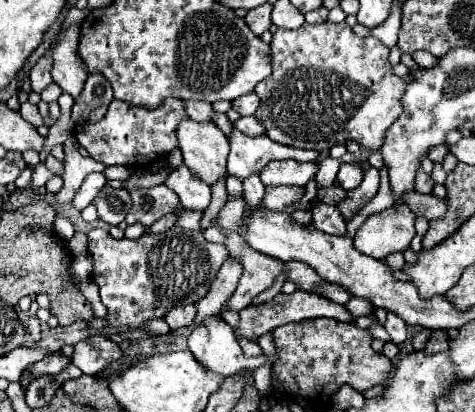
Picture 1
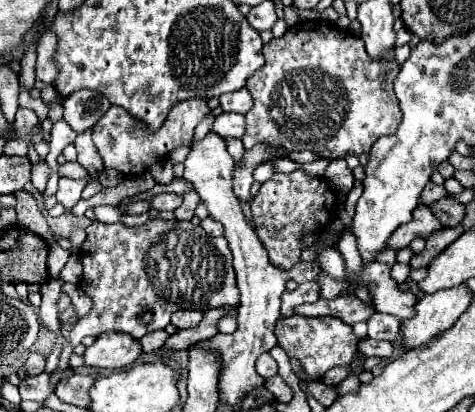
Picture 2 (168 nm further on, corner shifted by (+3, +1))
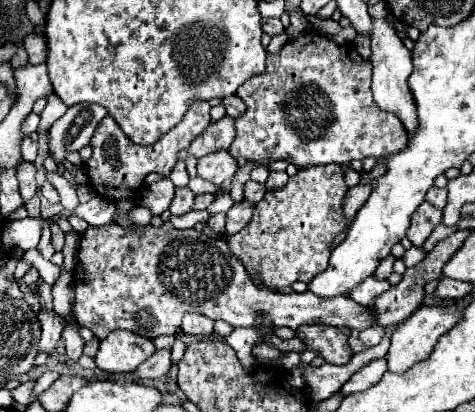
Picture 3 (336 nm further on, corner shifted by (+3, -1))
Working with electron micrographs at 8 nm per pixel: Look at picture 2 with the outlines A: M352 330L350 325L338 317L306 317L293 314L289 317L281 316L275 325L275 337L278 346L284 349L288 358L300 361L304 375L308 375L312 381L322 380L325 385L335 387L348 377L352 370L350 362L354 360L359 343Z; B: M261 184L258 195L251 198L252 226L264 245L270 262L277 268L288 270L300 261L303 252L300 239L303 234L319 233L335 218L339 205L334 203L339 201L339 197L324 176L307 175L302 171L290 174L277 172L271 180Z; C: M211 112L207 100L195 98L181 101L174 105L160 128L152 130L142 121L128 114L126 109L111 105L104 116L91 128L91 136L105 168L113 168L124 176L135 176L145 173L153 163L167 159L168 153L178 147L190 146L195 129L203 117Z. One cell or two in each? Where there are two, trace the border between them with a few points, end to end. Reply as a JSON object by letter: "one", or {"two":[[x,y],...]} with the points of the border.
{"A":{"two":[[349,365],[339,364],[333,366],[321,377],[322,379]]},"B":"one","C":"one"}

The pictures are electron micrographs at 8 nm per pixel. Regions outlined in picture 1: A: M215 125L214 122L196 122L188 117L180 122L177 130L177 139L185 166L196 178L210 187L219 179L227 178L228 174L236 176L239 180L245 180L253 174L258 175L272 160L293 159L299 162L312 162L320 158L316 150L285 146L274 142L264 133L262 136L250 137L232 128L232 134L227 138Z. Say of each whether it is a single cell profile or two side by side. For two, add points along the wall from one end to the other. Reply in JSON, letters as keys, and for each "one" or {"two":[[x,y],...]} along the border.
{"A":{"two":[[228,138],[229,151],[226,164],[228,173]]}}

